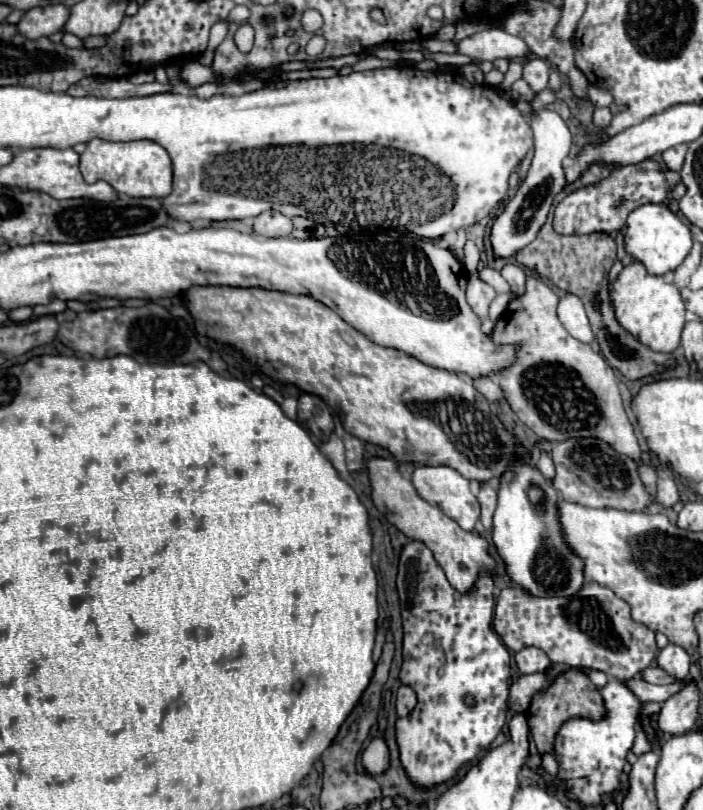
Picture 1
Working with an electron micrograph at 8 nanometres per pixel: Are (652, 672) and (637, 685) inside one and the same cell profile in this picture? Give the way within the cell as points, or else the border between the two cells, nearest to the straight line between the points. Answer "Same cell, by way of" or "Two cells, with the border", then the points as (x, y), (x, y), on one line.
Two cells, with the border (639, 677), (642, 678), (642, 680), (646, 680), (646, 682), (655, 685), (673, 684), (675, 681)

